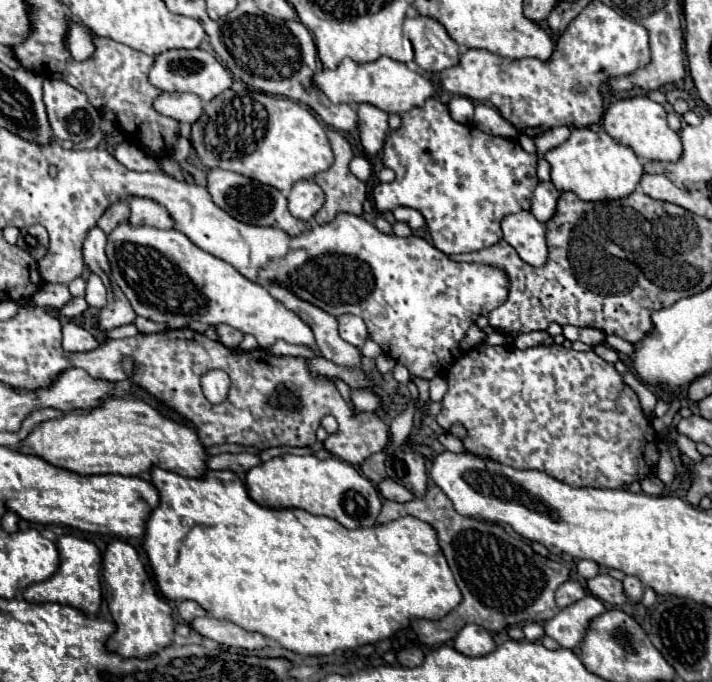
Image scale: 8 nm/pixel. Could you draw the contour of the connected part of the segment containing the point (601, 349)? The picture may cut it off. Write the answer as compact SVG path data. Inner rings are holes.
M606 343L596 345L596 347L594 347L594 351L596 351L604 361L608 361L608 363L616 363L616 361L618 361L618 353L616 353L610 345L606 345Z

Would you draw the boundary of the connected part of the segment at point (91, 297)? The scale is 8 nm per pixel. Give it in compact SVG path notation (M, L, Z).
M92 273L90 279L88 279L88 283L86 283L86 301L94 309L102 309L104 305L108 305L106 287L104 287L102 279L96 277L96 273Z

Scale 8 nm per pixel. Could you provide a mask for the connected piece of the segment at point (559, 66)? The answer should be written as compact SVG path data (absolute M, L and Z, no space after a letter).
M594 1L590 3L560 35L556 49L548 61L540 59L504 59L486 49L468 49L456 67L450 67L440 73L440 83L444 89L452 89L452 95L466 95L472 101L486 101L494 105L504 119L508 119L518 131L528 137L538 137L548 129L566 125L570 129L588 127L598 123L604 115L604 101L600 87L608 83L610 77L624 77L636 73L636 69L644 69L650 61L650 43L648 31L618 15L608 5Z

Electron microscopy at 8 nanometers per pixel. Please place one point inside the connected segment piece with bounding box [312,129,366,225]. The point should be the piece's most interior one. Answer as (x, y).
(344, 193)

